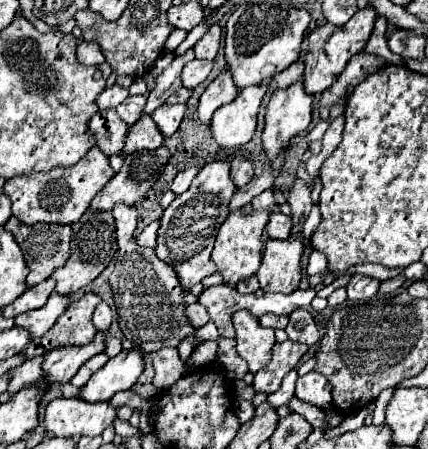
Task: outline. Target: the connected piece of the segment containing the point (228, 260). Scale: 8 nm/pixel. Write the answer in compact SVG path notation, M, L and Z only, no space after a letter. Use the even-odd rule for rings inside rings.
M278 204L271 212L259 212L259 210L253 210L251 214L245 214L243 210L233 210L227 220L221 224L219 232L217 232L217 238L215 238L215 248L213 248L213 254L211 254L211 260L217 264L219 272L223 274L223 280L227 284L237 284L239 280L245 280L249 276L253 276L261 264L261 248L263 248L263 242L261 242L261 236L263 236L263 230L265 230L265 224L269 222L269 216L273 212L281 212Z

